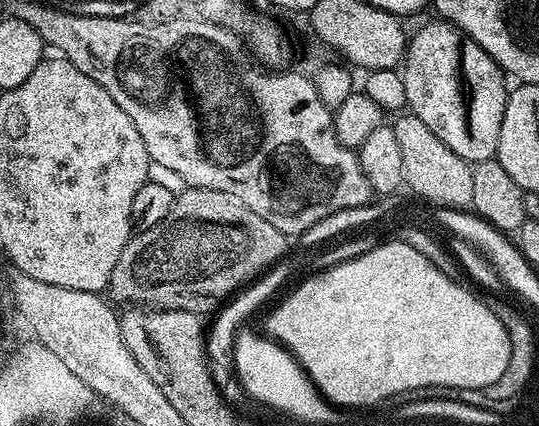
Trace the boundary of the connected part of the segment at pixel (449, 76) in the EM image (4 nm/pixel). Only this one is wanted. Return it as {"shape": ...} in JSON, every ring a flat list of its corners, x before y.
{"shape":[[446,22,427,24,419,33,410,37,401,64,401,75,405,84,406,107,410,115,421,118,437,138,462,160,477,165,490,160,498,153,501,118,507,105,508,85,503,85,505,73,499,63,472,40,464,37,459,29]]}

